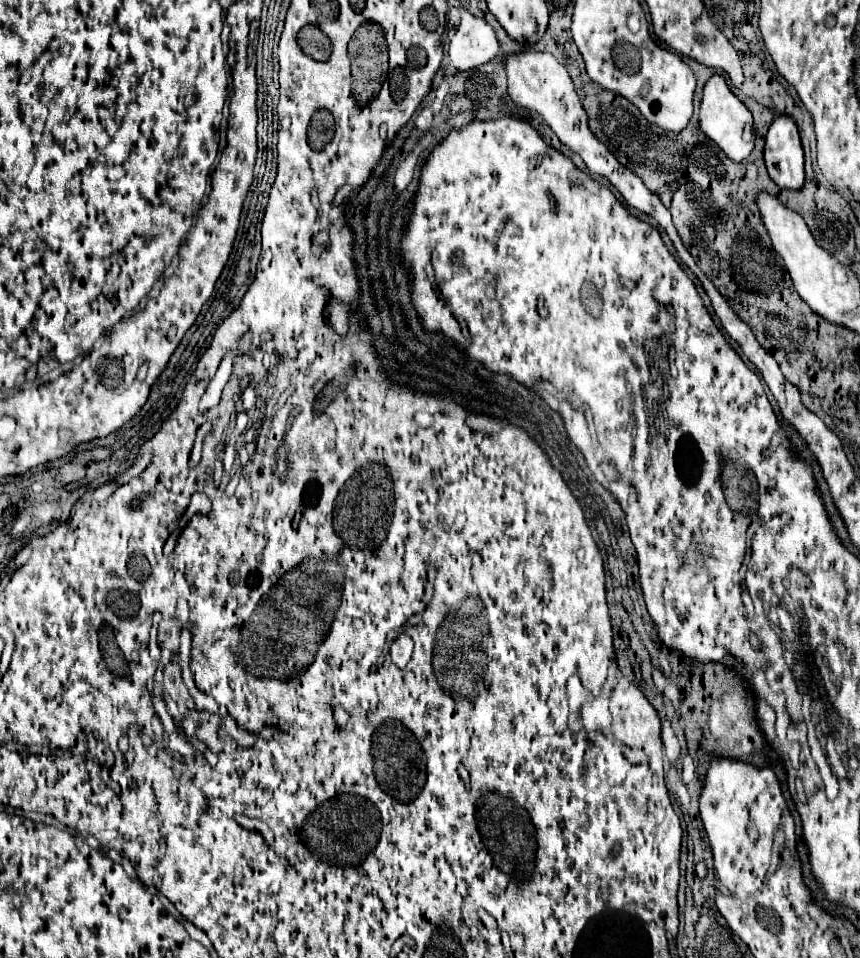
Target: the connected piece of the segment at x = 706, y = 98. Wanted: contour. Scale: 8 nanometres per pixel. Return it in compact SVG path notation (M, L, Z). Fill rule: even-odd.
M715 74L705 84L703 100L701 100L701 108L699 108L699 126L705 132L705 136L711 138L725 152L725 156L731 158L733 162L745 160L753 150L753 142L755 142L753 116L747 110L747 106L731 92L731 88L727 86L723 76Z

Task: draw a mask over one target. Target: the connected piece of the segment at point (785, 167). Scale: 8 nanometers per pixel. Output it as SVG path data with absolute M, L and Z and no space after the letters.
M775 118L765 136L763 156L767 172L779 188L799 190L803 186L803 146L793 118Z

